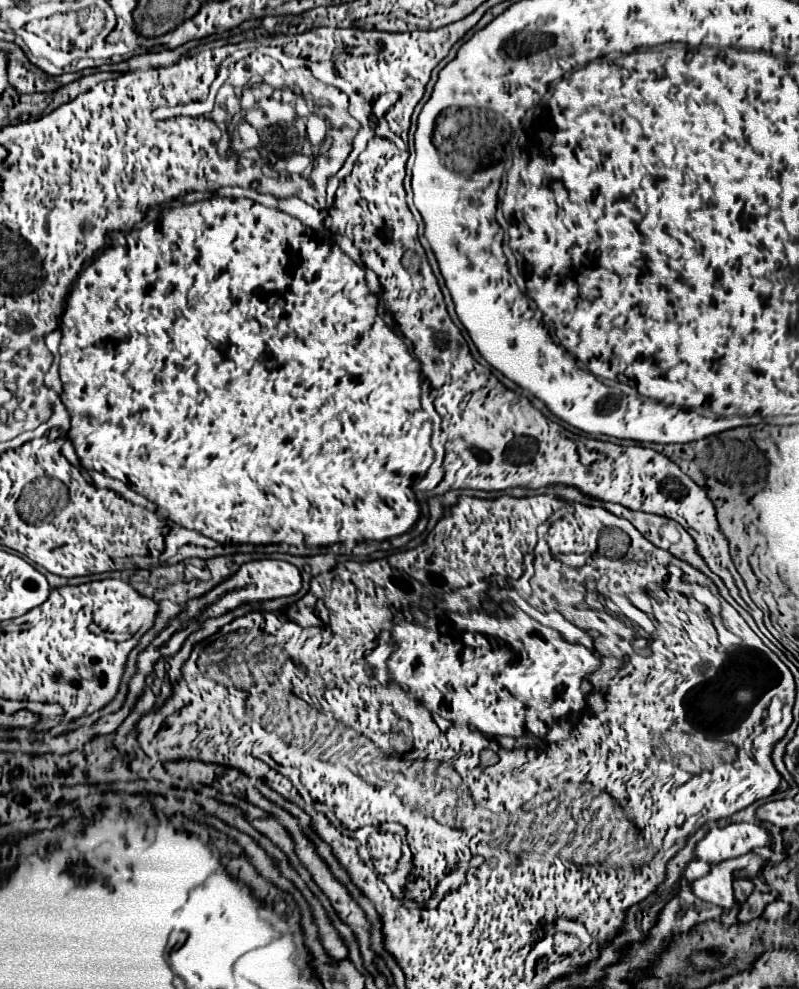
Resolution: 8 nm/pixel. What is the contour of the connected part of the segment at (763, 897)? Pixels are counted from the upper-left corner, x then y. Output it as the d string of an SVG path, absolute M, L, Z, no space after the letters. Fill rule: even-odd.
M758 891L753 892L741 907L738 920L745 923L759 917L765 906L777 899L775 892L760 893Z

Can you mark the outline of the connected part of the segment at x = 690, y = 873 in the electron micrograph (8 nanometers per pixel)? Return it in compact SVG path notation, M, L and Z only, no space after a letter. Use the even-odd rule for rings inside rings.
M695 860L685 868L685 878L687 880L695 880L695 878L701 878L705 874L707 874L707 864L703 860Z

